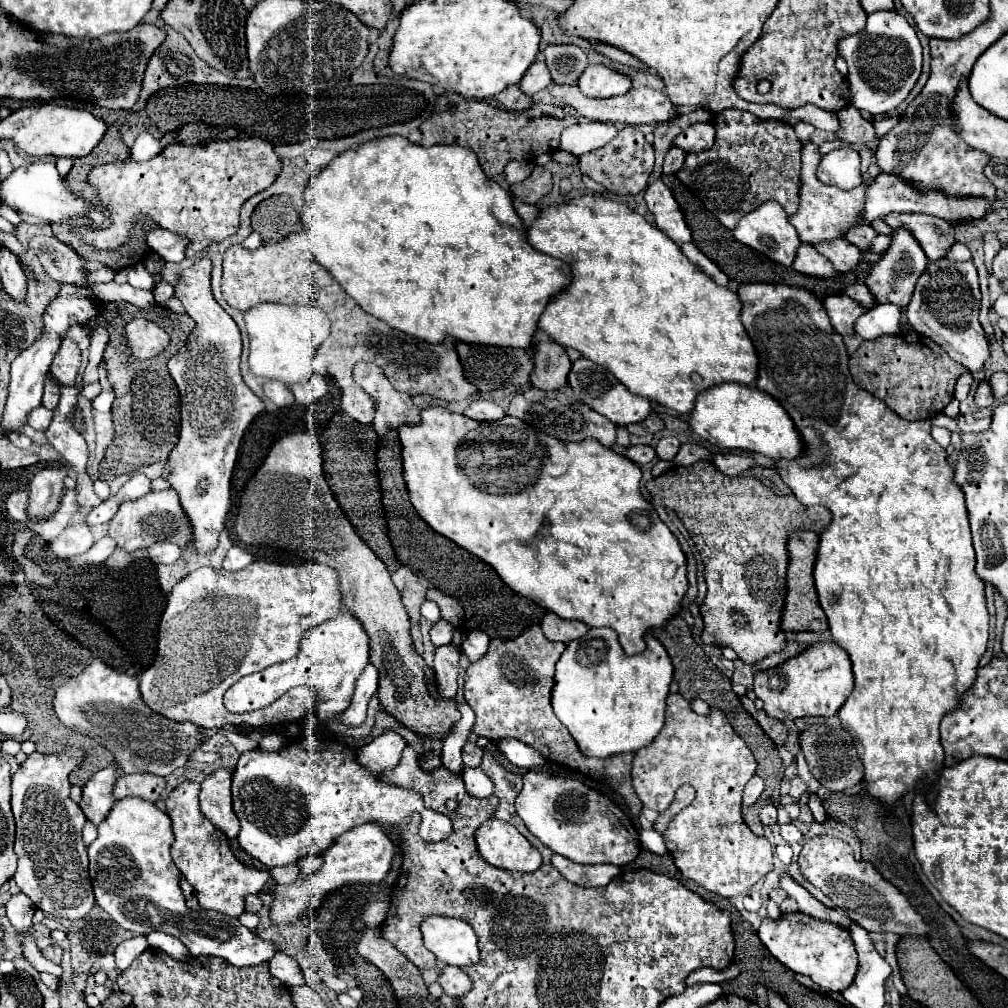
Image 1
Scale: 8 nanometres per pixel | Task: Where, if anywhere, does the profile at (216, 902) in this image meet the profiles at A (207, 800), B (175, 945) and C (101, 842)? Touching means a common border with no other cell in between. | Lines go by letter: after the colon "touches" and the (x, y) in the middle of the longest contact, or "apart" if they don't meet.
A: touches (207, 817)
B: apart
C: touches (172, 843)

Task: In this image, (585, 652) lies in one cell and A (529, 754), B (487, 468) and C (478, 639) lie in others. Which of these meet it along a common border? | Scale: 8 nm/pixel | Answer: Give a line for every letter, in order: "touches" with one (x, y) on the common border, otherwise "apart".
A: apart
B: touches (619, 640)
C: apart

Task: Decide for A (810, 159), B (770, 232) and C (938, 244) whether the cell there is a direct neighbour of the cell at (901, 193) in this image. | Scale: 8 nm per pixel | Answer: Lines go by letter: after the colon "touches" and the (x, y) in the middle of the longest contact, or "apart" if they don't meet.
A: touches (864, 201)
B: apart
C: touches (920, 213)

